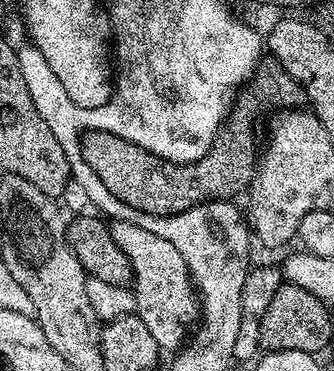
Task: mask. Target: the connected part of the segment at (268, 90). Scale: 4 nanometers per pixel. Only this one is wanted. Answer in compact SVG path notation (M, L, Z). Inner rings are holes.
M282 65L279 68L264 68L264 72L257 69L237 95L232 111L202 158L183 164L176 168L176 172L140 172L140 164L124 164L124 156L132 160L132 148L128 148L128 152L120 152L120 168L116 168L116 172L120 172L120 176L128 176L128 180L101 180L104 191L115 200L121 200L133 213L145 212L143 215L148 218L177 216L179 212L199 204L206 205L209 200L243 197L252 187L262 155L262 140L256 137L260 115L273 110L300 110L305 104L304 87Z

